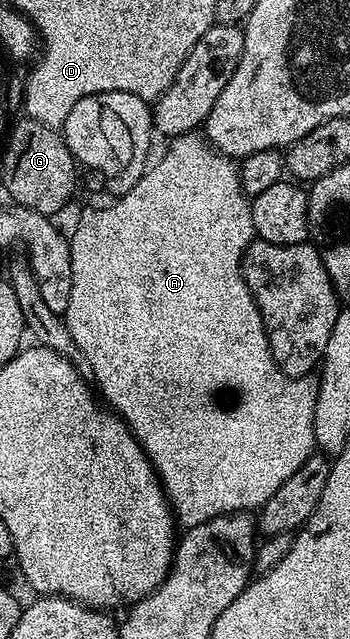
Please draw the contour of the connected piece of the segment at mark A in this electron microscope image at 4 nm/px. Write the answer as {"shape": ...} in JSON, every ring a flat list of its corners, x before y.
{"shape":[[197,133,176,136,170,143,173,144,166,149,165,156,154,167,152,164,126,195,114,198,113,204,102,211,93,211,90,215,83,216,73,235,71,231,71,301,63,318,79,352,83,353,83,357,91,365,91,379,100,398,120,415,133,436,139,440,152,461,157,476,161,478,161,485,165,488,165,496,169,499,169,506,173,508,176,522,188,529,203,525,203,521,211,521,211,517,230,515,236,511,256,512,271,497,275,497,279,485,283,485,283,481,287,481,287,477,291,477,291,473,295,473,295,469,299,469,299,465,303,465,303,461,314,454,313,426,319,379,313,373,306,375,304,379,292,379,287,377,287,373,283,373,283,369,279,369,269,348,263,317,251,289,247,289,247,281,243,281,241,259,253,242,255,232,249,208,251,199,241,188,238,164,229,156,221,154,208,139]]}

